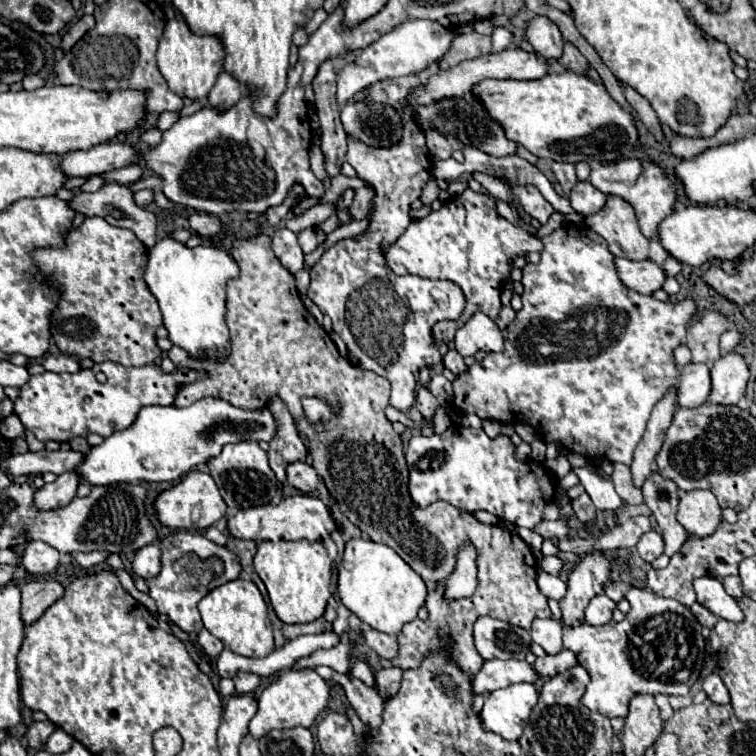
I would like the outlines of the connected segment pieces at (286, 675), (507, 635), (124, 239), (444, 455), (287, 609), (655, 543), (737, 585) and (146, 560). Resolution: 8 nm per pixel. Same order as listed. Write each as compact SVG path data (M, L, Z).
M311 668L299 672L283 672L275 684L269 684L261 696L257 698L259 710L249 724L249 734L259 740L261 736L269 734L271 730L285 730L285 728L311 728L317 716L327 708L329 702L329 686L327 682Z
M481 616L473 628L475 648L483 660L525 660L531 646L529 630L511 626L491 616Z
M85 218L85 222L69 234L63 248L37 250L35 260L47 278L61 284L61 300L51 314L51 336L63 354L79 360L91 358L93 362L111 360L123 366L145 366L163 354L155 336L157 328L163 324L161 310L157 298L149 292L149 286L143 280L147 268L147 248L133 232L111 226L101 218Z
M447 428L443 434L431 434L431 436L421 436L421 434L417 434L417 436L411 436L409 446L407 446L407 468L409 468L409 492L411 492L411 496L413 496L413 502L419 504L421 508L425 508L425 506L429 506L429 504L433 504L433 502L437 502L437 500L447 500L447 502L451 502L453 506L457 506L457 508L463 510L463 512L487 510L487 512L495 514L497 518L507 520L507 522L511 522L511 524L515 524L515 526L535 528L535 526L543 520L543 510L545 510L547 502L553 500L553 496L555 496L555 478L553 478L553 474L549 476L547 468L545 468L543 464L539 464L539 462L521 462L521 460L517 460L515 452L517 452L517 446L511 442L509 436L499 434L497 438L491 440L481 428Z
M259 542L253 564L255 572L267 586L271 606L281 622L305 624L323 616L327 600L331 596L329 584L333 564L321 542Z
M649 530L647 534L641 536L639 544L637 544L637 550L639 550L639 556L645 560L645 562L653 562L657 556L663 554L663 538L659 532L655 530Z
M725 576L723 578L723 586L725 586L729 596L733 596L733 598L741 598L743 596L743 584L741 584L739 576Z
M149 544L135 554L133 572L145 580L155 578L161 572L161 548L157 544Z

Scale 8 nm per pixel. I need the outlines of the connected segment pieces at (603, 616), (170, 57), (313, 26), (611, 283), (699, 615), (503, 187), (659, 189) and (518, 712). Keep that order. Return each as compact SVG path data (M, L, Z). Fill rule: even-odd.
M605 594L595 596L585 610L585 620L591 626L609 624L613 620L613 610L615 610L615 602L611 598L607 598Z
M183 18L167 20L165 34L157 50L157 66L173 92L191 100L207 98L209 90L213 88L217 76L223 70L223 60L225 60L225 46L219 36L193 34Z
M319 8L319 10L313 14L313 18L305 24L305 32L307 32L307 34L313 34L313 32L327 20L327 16L329 16L329 14L327 14L323 8Z
M565 222L561 228L557 228L553 234L543 236L543 252L541 252L541 260L537 264L527 264L523 268L523 308L517 312L515 322L511 322L505 330L505 350L499 354L487 354L481 362L475 362L471 368L467 368L465 372L461 372L455 380L453 380L453 392L455 392L455 406L465 410L465 412L473 412L483 420L495 420L495 422L507 422L507 424L517 424L517 422L527 422L529 426L533 426L537 432L541 432L541 440L543 442L561 442L569 452L577 452L585 458L593 458L593 460L609 460L609 462L623 462L623 464L631 464L633 460L633 450L637 446L637 442L641 440L649 414L653 410L653 406L661 400L661 396L679 382L679 374L677 374L677 366L675 366L675 358L673 358L673 348L685 342L685 330L687 324L691 320L693 314L697 314L695 302L693 300L683 300L677 304L671 302L661 302L653 296L645 296L639 294L635 290L629 290L615 268L615 256L609 252L605 240L601 236L597 236L593 230L585 228L585 224L571 224Z
M697 602L691 606L691 612L693 612L693 616L699 620L699 624L705 626L705 628L713 628L713 626L717 624L717 620L719 620L719 616L715 616L713 612L709 612L705 606L701 606L701 604L697 604Z
M473 172L471 174L477 182L481 182L495 198L499 198L499 200L505 200L505 202L509 202L509 204L513 204L513 194L511 194L511 188L505 184L505 182L501 182L501 180L497 180L495 176L487 176L487 174L481 174L481 172Z
M629 158L629 160L619 160L619 162L597 166L591 170L589 182L605 194L615 194L615 196L621 196L627 202L631 202L631 206L637 212L639 228L641 228L643 236L649 240L657 238L661 220L667 218L675 210L677 184L667 176L667 172L657 162L651 162L651 160Z
M527 682L491 692L481 710L481 726L509 742L519 740L535 704L537 690Z

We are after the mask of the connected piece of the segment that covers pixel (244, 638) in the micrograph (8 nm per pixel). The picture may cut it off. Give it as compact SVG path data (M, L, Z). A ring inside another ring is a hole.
M237 578L211 590L199 602L199 612L203 616L205 628L217 636L231 652L241 656L267 656L273 652L273 628L269 622L267 604L251 580Z

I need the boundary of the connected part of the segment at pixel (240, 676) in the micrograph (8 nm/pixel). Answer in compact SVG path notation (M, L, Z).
M237 672L233 676L233 682L235 682L235 690L239 694L249 694L261 684L261 678L257 674L251 674L251 672Z

